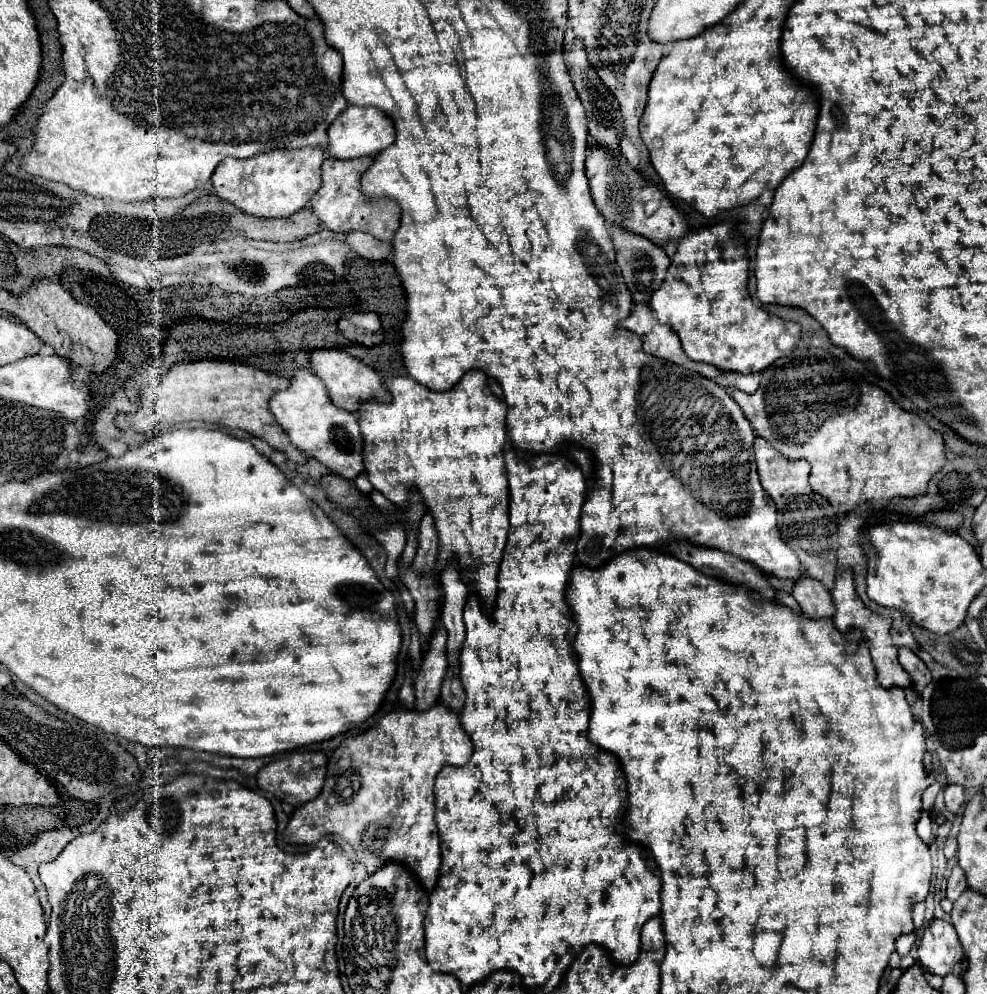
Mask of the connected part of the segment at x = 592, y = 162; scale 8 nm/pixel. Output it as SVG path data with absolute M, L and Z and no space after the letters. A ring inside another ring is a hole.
M590 147L586 159L586 175L590 181L594 203L610 225L620 225L660 245L666 245L670 239L680 239L688 233L688 223L684 215L670 203L664 191L652 181L634 175L624 157L616 159L600 147Z

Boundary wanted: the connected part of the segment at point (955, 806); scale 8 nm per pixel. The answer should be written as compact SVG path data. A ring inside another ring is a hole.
M948 785L944 789L944 801L948 811L956 813L964 805L964 787L962 785Z

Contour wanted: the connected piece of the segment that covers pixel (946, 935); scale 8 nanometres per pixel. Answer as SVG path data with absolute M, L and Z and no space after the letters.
M932 919L924 929L922 941L918 945L920 965L932 975L946 977L948 973L952 973L962 955L964 951L954 925L942 919Z

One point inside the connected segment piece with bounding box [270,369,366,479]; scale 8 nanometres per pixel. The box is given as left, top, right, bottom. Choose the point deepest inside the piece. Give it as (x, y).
(305, 411)

